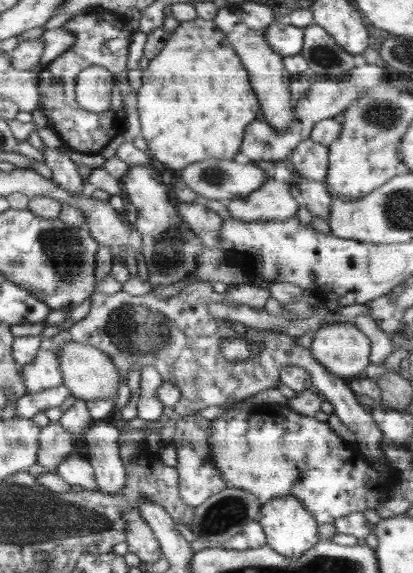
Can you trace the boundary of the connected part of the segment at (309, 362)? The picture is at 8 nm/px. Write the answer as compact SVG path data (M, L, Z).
M196 282L187 285L179 295L169 299L160 299L153 294L153 290L149 292L147 295L130 295L121 290L114 295L93 294L93 305L87 317L74 323L69 329L61 330L54 337L45 337L35 359L24 367L19 365L26 393L62 385L57 352L67 341L81 342L105 352L125 378L133 365L137 364L142 369L153 367L163 382L171 383L181 391L181 398L172 407L176 418L193 414L209 405L223 406L228 402L241 402L259 391L275 389L280 383L280 370L289 365L297 365L309 373L312 385L333 405L333 413L355 433L359 453L365 455L365 461L375 469L388 466L392 468L381 450L384 443L383 432L373 421L370 408L359 403L345 379L329 374L319 361L313 359L309 349L297 345L297 337L287 337L277 331L258 332L253 327L246 327L246 334L241 339L245 343L255 343L261 347L261 352L257 352L255 358L229 361L219 352L223 339L240 337L233 328L234 322L212 319L208 315L208 305L234 301L252 309L263 309L270 298L265 290L250 291L249 287L232 287L229 294L223 294L215 293L209 282Z

